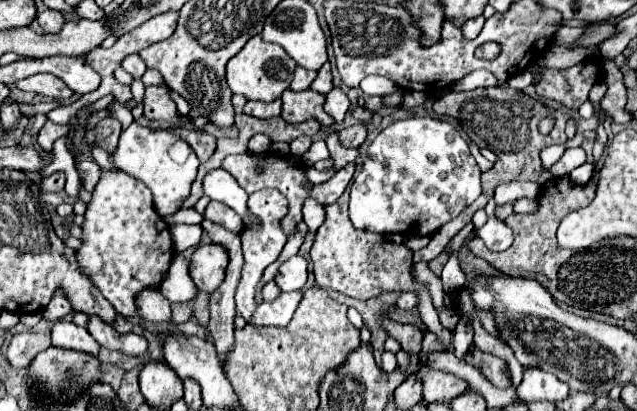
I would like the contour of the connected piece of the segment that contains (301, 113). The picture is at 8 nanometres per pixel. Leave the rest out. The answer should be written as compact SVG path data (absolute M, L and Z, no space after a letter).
M305 89L303 93L285 91L283 93L283 113L281 117L287 123L301 123L309 119L317 119L323 127L331 127L333 119L323 111L325 95L315 93L311 89Z

